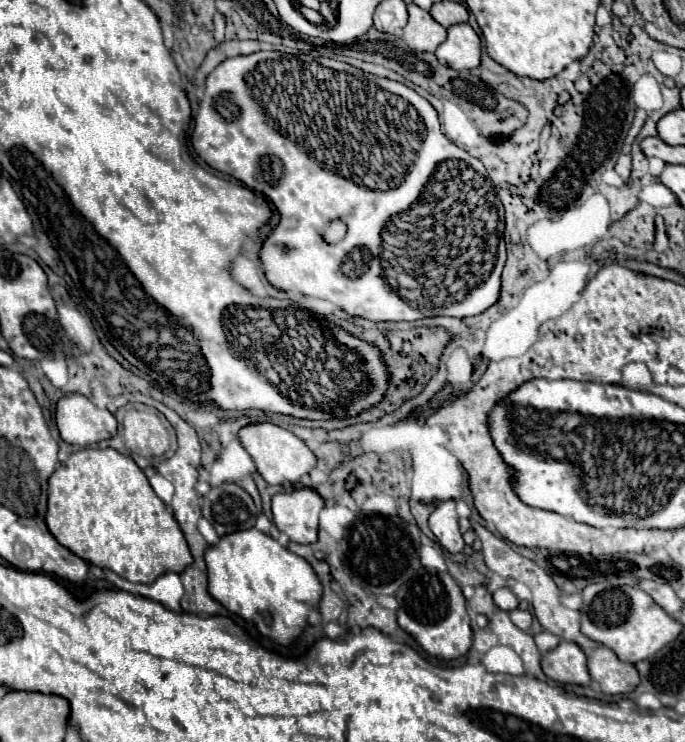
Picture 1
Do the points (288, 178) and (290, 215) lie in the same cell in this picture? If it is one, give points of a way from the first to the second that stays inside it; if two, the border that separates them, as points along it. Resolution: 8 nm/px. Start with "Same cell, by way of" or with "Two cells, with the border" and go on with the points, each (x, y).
Same cell, by way of (287, 197)

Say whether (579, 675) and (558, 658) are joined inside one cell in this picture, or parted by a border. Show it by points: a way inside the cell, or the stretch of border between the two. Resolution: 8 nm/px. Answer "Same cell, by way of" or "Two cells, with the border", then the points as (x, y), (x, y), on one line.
Same cell, by way of (569, 667)

